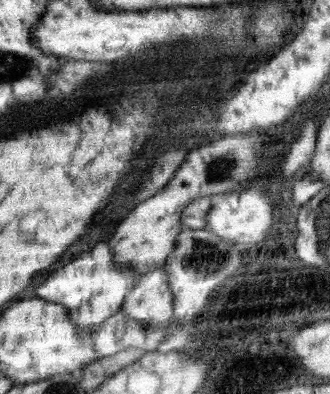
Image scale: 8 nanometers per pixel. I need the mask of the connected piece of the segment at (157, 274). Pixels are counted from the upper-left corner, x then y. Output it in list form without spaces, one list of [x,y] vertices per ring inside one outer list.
[[[157,268],[139,277],[132,292],[128,294],[128,297],[125,297],[121,307],[125,315],[129,315],[131,319],[137,319],[139,323],[145,323],[147,327],[166,328],[169,326],[169,319],[174,315],[173,310],[176,303],[164,270]]]

